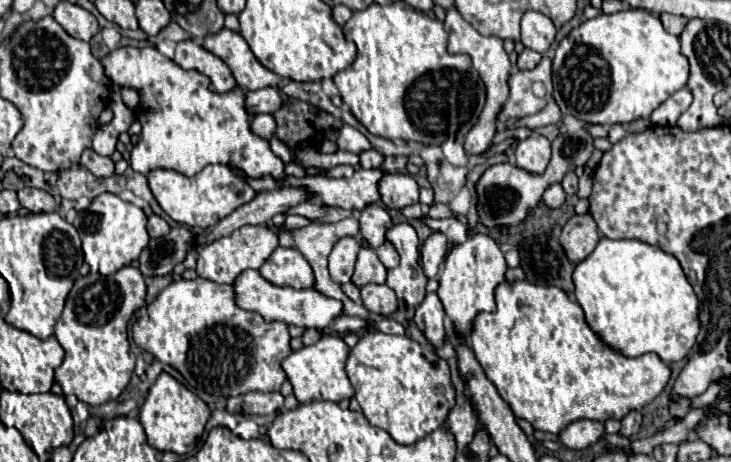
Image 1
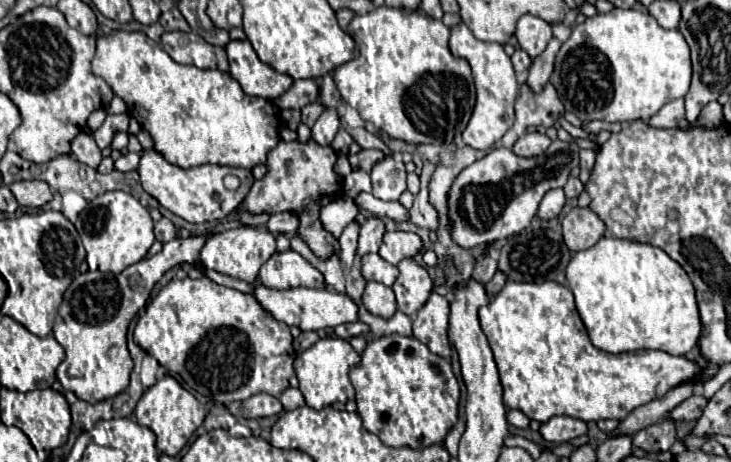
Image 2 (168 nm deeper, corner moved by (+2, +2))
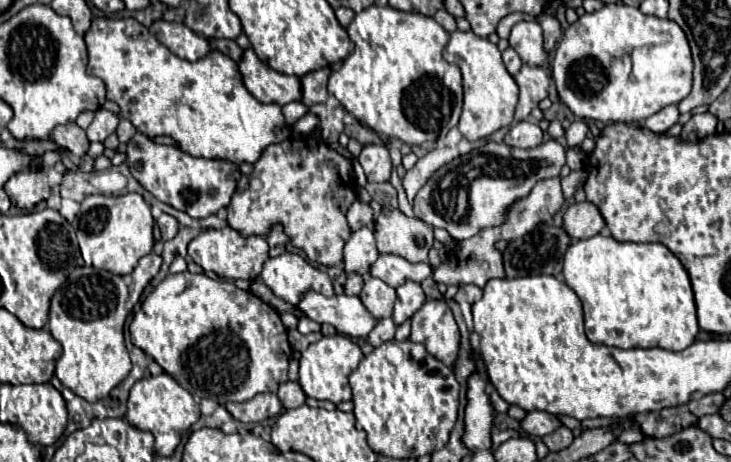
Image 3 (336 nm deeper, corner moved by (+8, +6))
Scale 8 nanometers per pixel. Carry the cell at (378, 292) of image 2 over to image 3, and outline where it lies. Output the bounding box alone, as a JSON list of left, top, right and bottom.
[359,276,395,318]

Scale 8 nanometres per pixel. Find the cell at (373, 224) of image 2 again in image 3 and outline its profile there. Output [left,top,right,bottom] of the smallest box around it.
[345,228,379,274]

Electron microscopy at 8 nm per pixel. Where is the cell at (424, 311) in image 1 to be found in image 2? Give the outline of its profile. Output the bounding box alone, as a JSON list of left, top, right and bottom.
[413,292,451,358]

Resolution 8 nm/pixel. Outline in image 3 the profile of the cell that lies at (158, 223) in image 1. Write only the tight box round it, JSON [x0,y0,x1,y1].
[157,214,179,240]

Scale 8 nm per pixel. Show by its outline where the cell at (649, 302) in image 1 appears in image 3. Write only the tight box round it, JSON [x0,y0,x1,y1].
[563,234,699,350]

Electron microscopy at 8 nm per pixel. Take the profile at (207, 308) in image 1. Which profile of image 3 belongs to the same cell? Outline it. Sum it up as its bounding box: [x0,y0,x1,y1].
[129,272,293,404]

